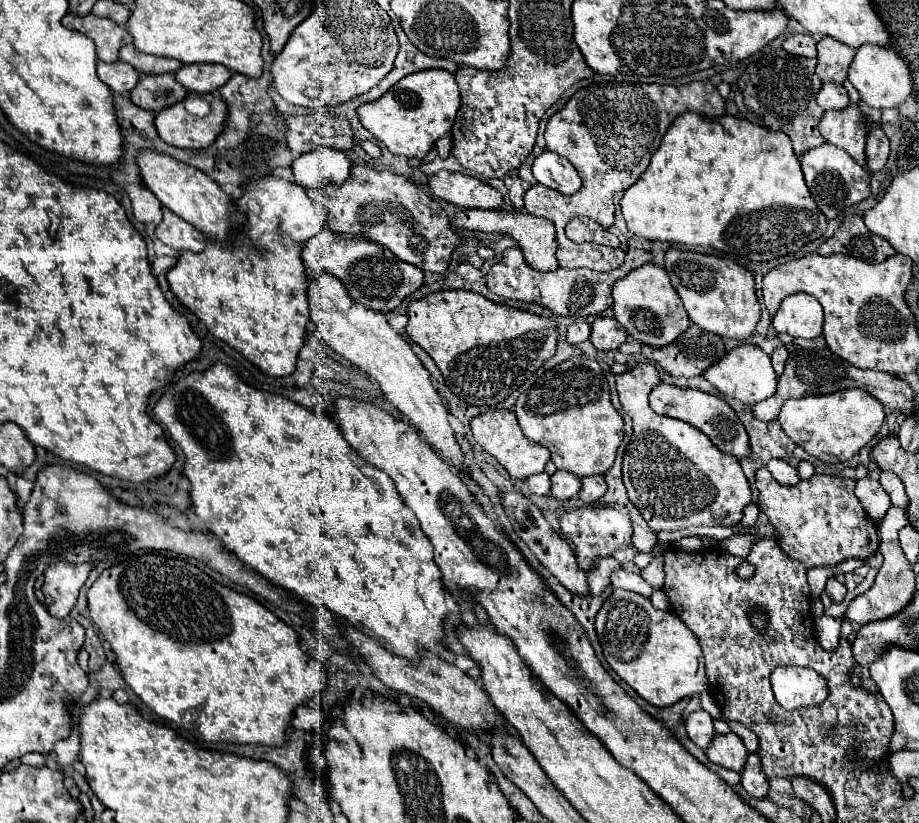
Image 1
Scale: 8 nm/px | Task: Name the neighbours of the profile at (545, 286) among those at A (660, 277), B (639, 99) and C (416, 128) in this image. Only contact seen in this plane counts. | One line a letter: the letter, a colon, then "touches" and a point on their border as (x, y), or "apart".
A: touches (625, 276)
B: touches (596, 270)
C: apart

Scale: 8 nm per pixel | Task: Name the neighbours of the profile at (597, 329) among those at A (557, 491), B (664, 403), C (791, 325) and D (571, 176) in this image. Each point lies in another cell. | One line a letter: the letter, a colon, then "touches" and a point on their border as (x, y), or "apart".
A: apart
B: apart
C: apart
D: apart

